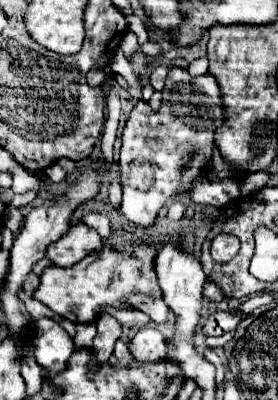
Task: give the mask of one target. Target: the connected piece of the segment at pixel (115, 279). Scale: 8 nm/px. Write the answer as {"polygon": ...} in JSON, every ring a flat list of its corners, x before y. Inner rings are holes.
{"polygon":[[147,241,137,243,135,247,123,245,121,249,111,249,111,251,103,247,101,251,93,251,89,257,81,259,79,263,67,269,51,265,43,271,41,283,33,293,35,299,39,299,43,305,47,305,63,319,73,321,75,325,97,321,103,307,133,311,133,307,123,303,123,299,131,295,153,297,151,295,151,245]]}

